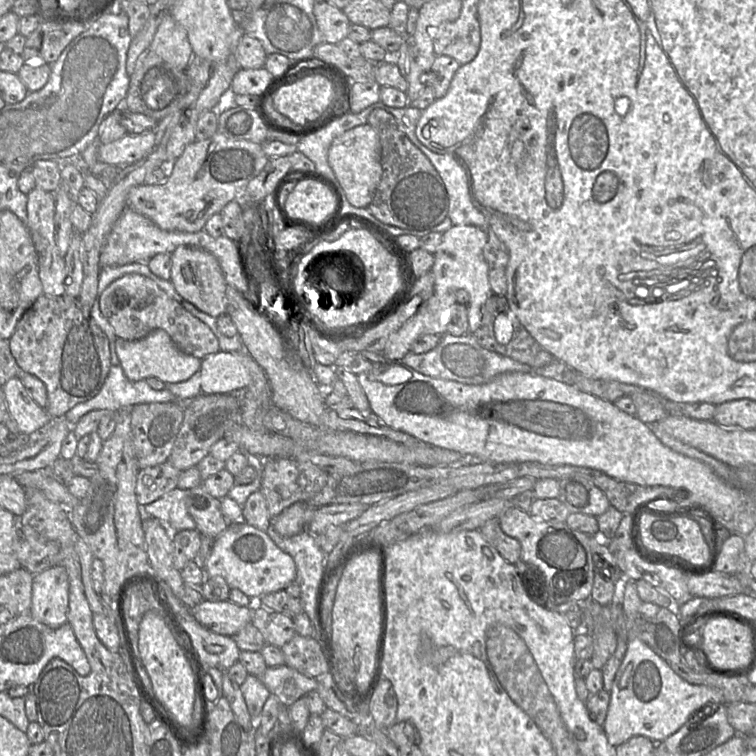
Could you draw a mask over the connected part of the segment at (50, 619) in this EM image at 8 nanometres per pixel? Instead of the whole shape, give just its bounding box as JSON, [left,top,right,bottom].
[30,567,69,629]

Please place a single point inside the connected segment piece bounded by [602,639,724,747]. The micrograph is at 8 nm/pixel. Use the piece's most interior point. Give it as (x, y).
(647, 698)

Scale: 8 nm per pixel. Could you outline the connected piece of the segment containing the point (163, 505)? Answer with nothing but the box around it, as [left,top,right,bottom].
[140,488,196,533]

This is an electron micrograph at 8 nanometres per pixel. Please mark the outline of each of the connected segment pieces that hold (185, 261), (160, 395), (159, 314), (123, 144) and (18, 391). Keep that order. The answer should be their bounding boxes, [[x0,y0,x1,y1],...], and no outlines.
[[171,245,227,318],[65,365,175,426],[100,273,220,360],[98,130,156,167],[2,377,52,436]]

